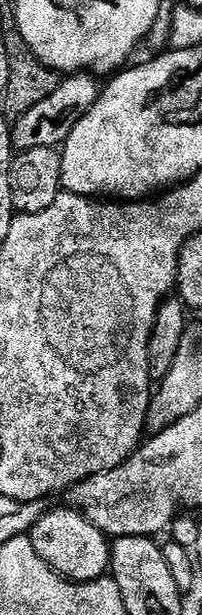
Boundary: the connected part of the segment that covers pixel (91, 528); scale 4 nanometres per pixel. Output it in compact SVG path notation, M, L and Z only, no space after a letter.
M68 506L60 507L50 507L27 533L35 546L35 554L39 554L39 558L43 558L43 562L47 562L47 566L51 566L54 572L75 584L102 579L111 568L110 541L82 512Z

